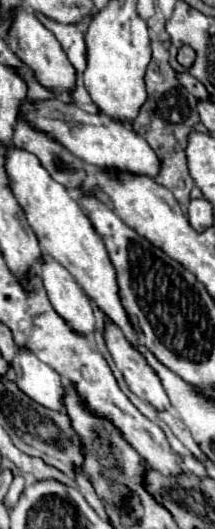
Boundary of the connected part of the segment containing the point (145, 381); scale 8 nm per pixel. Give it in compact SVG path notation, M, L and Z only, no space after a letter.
M106 319L106 345L112 353L116 367L122 371L128 389L150 403L156 411L166 411L170 407L170 399L162 389L158 375L146 365L144 357L126 341L124 333Z

